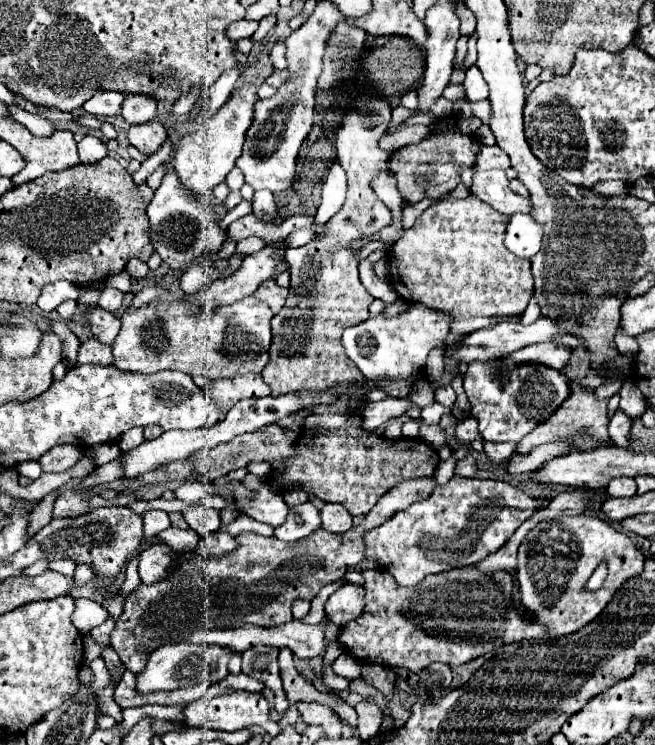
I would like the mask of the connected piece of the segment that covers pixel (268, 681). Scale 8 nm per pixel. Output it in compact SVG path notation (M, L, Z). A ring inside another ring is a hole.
M255 646L251 650L245 650L243 656L243 674L257 678L259 682L263 682L267 688L271 688L275 692L275 712L283 714L289 706L285 692L281 688L281 678L279 678L279 664L277 664L277 654L279 648L273 646Z

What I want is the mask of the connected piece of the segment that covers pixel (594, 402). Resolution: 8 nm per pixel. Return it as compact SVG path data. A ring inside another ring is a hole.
M575 382L569 384L571 388L571 396L567 396L567 400L543 422L543 424L537 424L537 428L533 428L519 444L517 444L517 450L519 454L527 454L529 450L533 450L535 446L543 444L543 442L551 442L551 440L557 440L557 438L571 438L573 440L573 446L577 450L591 450L595 446L595 442L591 440L583 440L577 436L577 432L581 428L587 428L595 440L609 440L607 438L607 424L609 424L609 416L607 416L607 400L597 400L595 396L595 390L589 390L589 388L583 388L583 386L577 386Z

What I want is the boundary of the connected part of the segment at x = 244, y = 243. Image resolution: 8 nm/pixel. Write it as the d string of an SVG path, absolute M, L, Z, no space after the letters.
M245 238L245 240L241 240L239 244L237 244L237 252L241 252L241 254L253 254L253 252L259 252L263 246L265 246L267 242L263 242L261 238Z

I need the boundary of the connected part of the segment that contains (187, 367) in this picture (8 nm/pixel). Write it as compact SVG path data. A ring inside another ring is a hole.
M247 296L231 306L205 314L197 304L173 300L169 304L127 306L121 314L121 332L113 340L113 364L123 372L179 370L189 376L209 376L213 380L247 372L261 372L269 360L273 312L255 296Z

